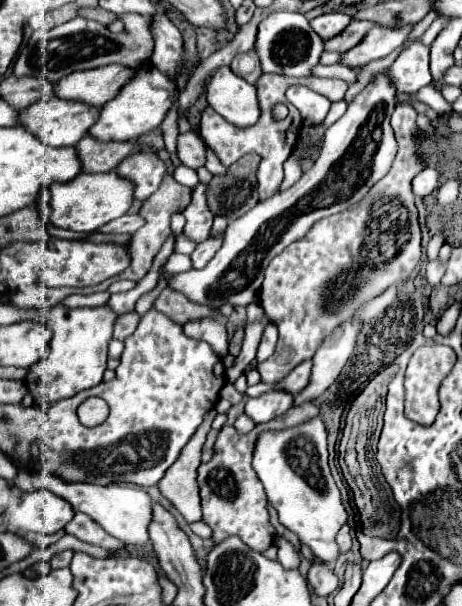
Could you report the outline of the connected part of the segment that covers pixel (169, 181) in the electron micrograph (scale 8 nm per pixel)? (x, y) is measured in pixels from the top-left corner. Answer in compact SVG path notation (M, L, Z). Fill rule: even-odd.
M170 174L168 178L164 178L160 190L156 190L156 194L152 194L152 198L148 198L140 210L140 216L146 220L144 228L140 228L138 232L132 234L132 240L130 240L130 256L132 256L132 264L128 270L124 270L122 276L118 278L126 278L126 280L142 280L146 276L146 272L150 270L152 266L152 260L154 256L158 254L158 250L162 248L162 244L166 242L166 238L170 236L170 214L176 212L176 210L184 210L190 202L190 188L184 188L180 186Z

